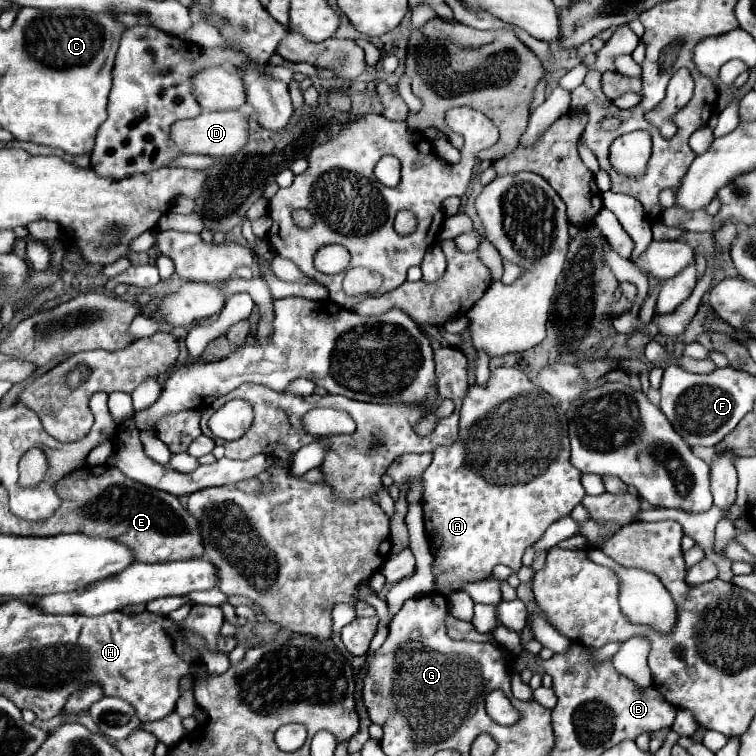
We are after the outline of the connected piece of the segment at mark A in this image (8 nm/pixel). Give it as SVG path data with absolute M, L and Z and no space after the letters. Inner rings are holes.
M501 367L491 371L485 387L471 385L461 407L459 439L451 447L437 447L423 475L423 519L435 557L435 591L445 593L467 581L481 581L499 563L517 571L525 549L537 543L553 521L569 515L585 497L579 477L581 471L569 463L567 417L563 409L555 399L551 403L551 395L539 391L521 369ZM491 473L511 473L511 483L495 483Z

